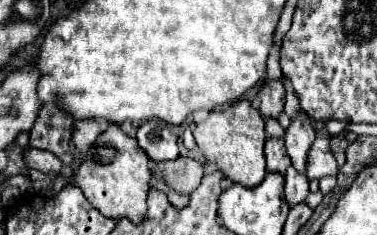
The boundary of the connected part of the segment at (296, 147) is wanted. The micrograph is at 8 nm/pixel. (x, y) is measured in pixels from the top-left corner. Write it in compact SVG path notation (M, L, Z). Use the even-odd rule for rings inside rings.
M302 115L298 117L296 121L292 121L292 125L286 129L286 149L288 149L288 155L292 159L292 167L298 169L300 173L306 175L306 155L312 147L316 139L316 133L310 125L310 119L308 115Z

